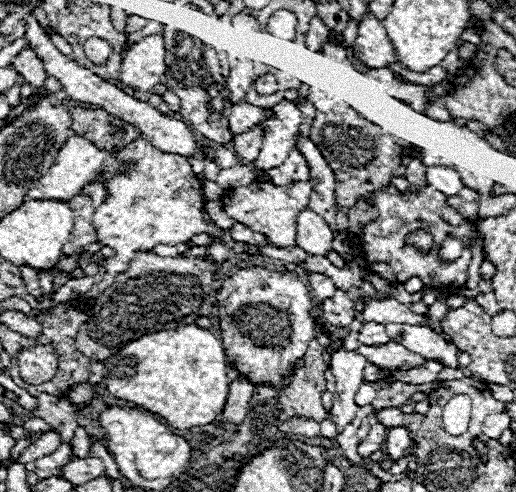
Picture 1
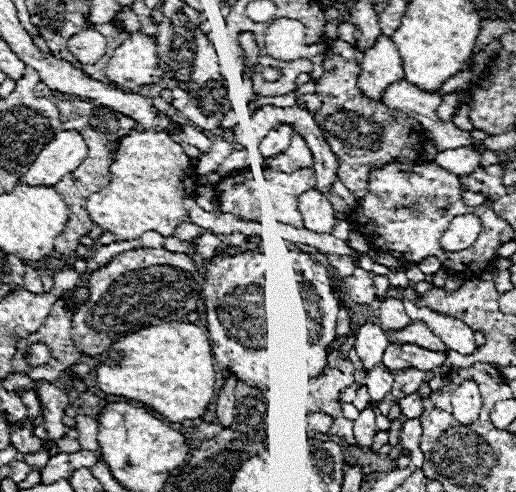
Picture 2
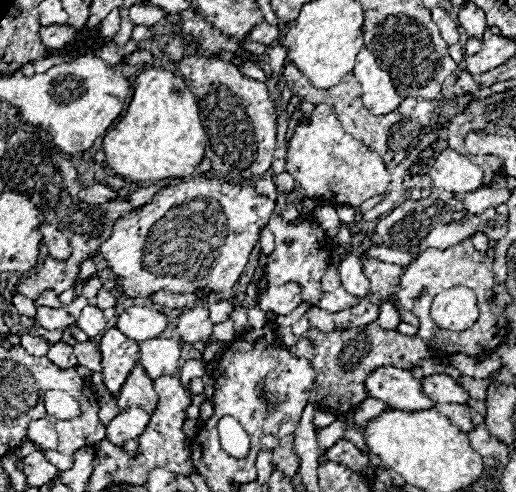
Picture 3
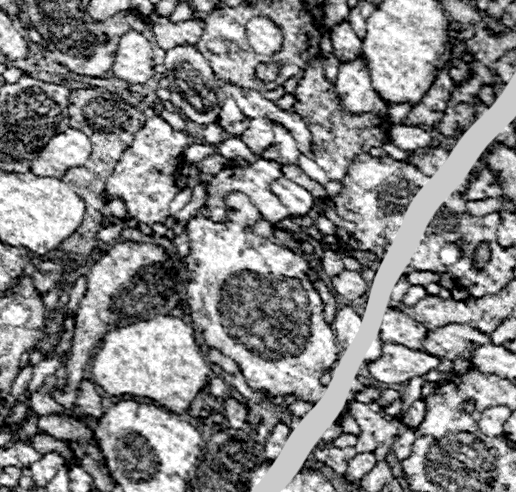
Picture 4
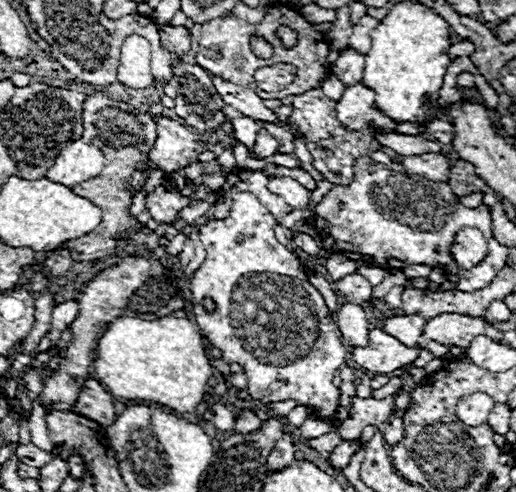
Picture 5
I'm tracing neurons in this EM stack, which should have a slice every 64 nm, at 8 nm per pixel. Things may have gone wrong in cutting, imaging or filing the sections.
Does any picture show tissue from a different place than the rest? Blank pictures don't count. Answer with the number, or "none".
none

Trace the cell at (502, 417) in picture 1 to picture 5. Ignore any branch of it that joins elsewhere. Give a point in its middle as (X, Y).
(474, 410)

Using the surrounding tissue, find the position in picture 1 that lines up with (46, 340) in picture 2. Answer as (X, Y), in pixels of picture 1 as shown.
(50, 350)

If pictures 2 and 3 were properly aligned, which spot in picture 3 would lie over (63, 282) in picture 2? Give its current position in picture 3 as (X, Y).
(258, 60)

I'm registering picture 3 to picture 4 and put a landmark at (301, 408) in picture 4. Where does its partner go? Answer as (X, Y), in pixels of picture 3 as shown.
(75, 266)

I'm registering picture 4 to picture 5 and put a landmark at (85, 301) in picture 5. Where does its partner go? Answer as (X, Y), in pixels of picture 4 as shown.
(85, 304)

